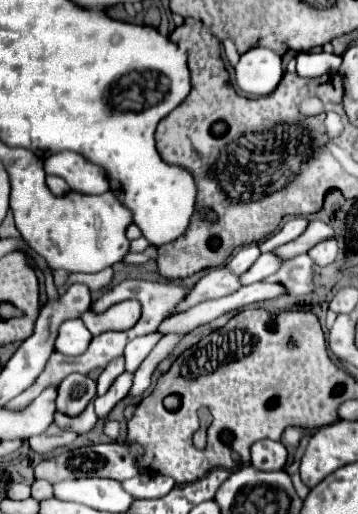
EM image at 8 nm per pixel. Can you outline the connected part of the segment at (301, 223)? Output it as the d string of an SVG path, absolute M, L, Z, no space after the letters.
M303 216L291 218L277 234L269 236L263 244L259 244L259 250L261 250L261 252L271 252L273 248L277 248L277 246L281 246L281 244L287 244L287 242L295 240L297 236L303 234L303 230L307 228L307 224L309 224L309 222L307 222L307 218L303 218Z

